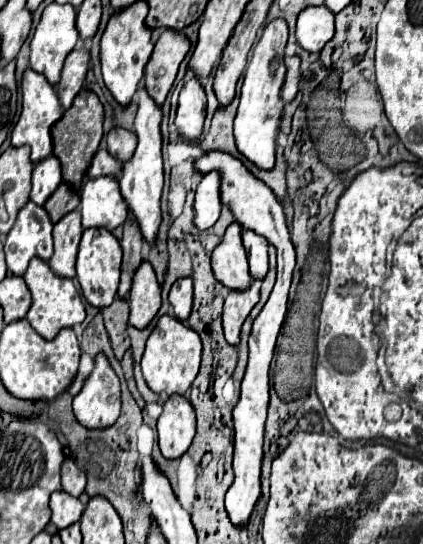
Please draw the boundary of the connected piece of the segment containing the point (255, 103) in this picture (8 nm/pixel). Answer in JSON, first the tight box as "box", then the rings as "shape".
{"box":[235,19,287,171],"shape":[[[283,19],[271,21],[261,39],[257,41],[249,65],[245,69],[245,81],[241,87],[241,103],[235,117],[235,145],[239,153],[251,161],[257,169],[271,171],[275,167],[275,141],[279,135],[279,123],[283,117],[281,105],[281,87],[285,81],[283,51],[287,45],[287,23]]]}

